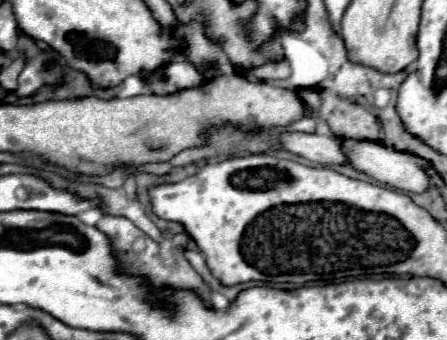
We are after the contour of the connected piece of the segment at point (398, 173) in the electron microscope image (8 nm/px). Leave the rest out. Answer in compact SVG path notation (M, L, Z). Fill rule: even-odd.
M339 139L339 143L341 143L341 151L343 151L347 163L353 169L365 173L367 177L371 177L383 185L389 185L389 187L401 189L401 191L409 191L409 193L423 193L429 187L429 175L421 167L421 157L417 157L413 153L397 151L393 147L385 147L385 145L375 143L375 141Z

